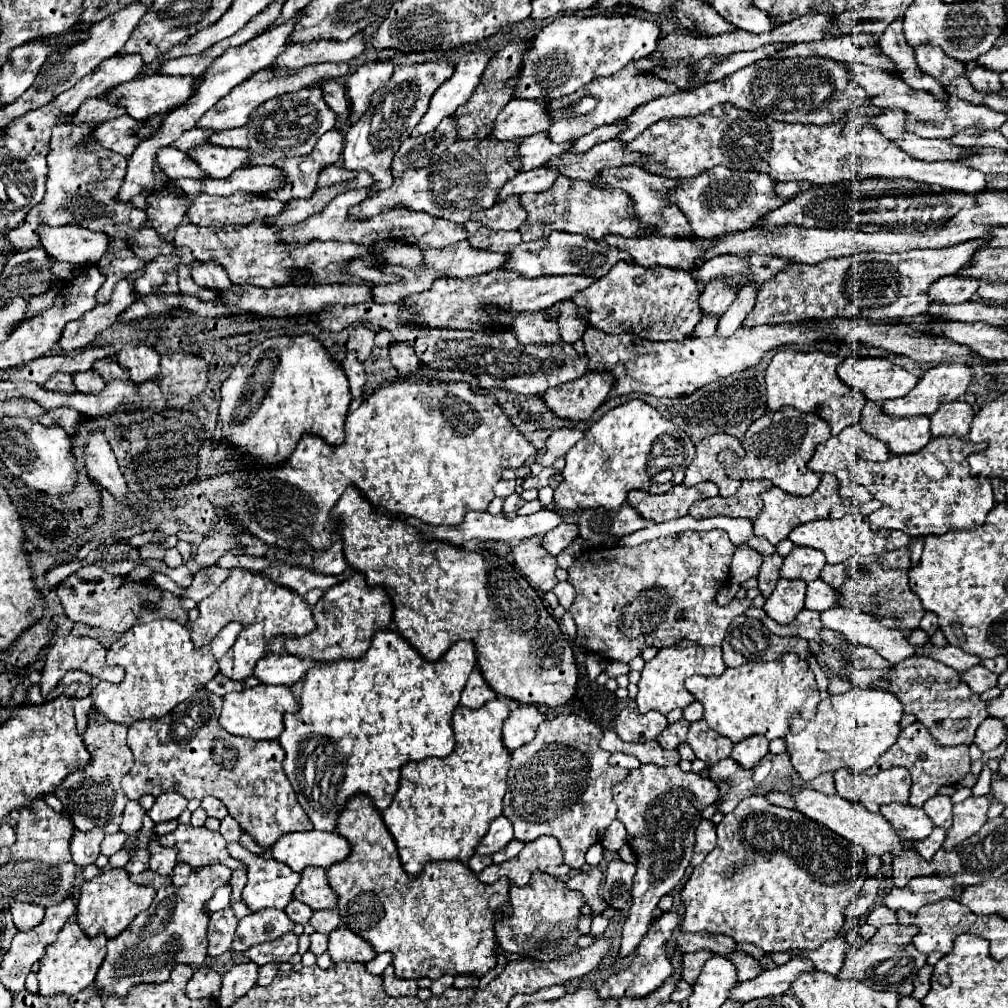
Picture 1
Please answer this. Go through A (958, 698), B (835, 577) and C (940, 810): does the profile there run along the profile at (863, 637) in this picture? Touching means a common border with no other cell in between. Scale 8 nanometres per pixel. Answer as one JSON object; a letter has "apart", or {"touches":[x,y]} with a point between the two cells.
{"A":{"touches":[904,658]},"B":{"touches":[849,607]},"C":"apart"}

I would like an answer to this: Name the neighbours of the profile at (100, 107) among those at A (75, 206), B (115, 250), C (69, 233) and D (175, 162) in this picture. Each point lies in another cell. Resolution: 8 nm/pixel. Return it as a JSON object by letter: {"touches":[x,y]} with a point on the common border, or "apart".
{"A":{"touches":[81,122]},"B":"apart","C":"apart","D":"apart"}

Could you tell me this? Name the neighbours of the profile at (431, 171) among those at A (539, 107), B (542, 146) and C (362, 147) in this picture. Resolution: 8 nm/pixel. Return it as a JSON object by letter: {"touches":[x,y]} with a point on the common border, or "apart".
{"A":{"touches":[504,140]},"B":{"touches":[519,154]},"C":{"touches":[384,188]}}

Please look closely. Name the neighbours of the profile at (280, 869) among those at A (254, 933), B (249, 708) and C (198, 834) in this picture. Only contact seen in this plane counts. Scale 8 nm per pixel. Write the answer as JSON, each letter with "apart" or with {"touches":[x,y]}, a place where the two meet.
{"A":{"touches":[268,908]},"B":"apart","C":{"touches":[233,857]}}

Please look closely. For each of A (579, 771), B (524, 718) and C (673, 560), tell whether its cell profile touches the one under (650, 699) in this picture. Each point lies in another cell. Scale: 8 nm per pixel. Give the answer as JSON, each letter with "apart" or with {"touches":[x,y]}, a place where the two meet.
{"A":"apart","B":"apart","C":{"touches":[692,641]}}

